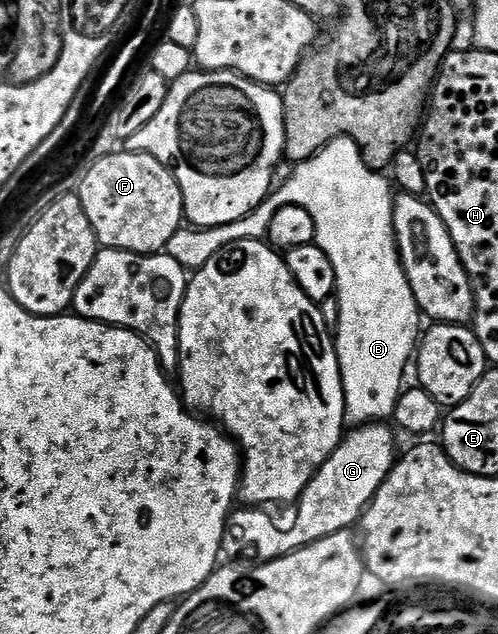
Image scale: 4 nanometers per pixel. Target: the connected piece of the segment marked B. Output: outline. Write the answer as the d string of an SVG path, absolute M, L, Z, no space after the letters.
M348 136L335 138L327 146L318 150L310 160L303 161L292 170L294 172L286 178L285 184L278 183L275 190L270 191L268 200L264 200L255 211L247 214L239 222L202 229L183 226L171 236L171 241L164 249L165 254L174 258L186 270L199 269L229 243L268 237L273 209L282 208L284 204L303 206L303 210L307 210L307 214L315 218L317 247L323 250L323 254L327 254L327 258L331 258L331 266L335 266L337 279L335 295L338 300L335 343L345 395L346 425L360 426L388 421L393 415L401 397L403 385L406 383L404 382L405 367L408 364L410 367L423 335L423 323L421 324L423 313L421 307L415 302L415 294L411 294L411 282L407 282L407 274L401 265L397 235L393 229L394 189L382 173L365 165L365 159L361 157L361 148Z

